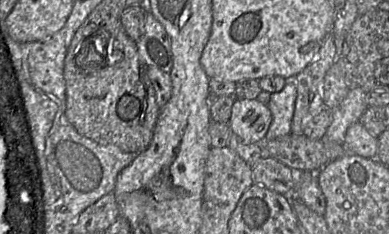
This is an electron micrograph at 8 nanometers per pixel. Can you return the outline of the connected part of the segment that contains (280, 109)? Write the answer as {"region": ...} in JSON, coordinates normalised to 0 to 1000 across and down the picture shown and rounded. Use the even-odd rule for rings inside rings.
{"region":[[[761,329],[740,333],[738,355],[720,393],[697,402],[686,453],[699,483],[699,521],[681,598],[702,598],[751,568],[761,419]]]}

